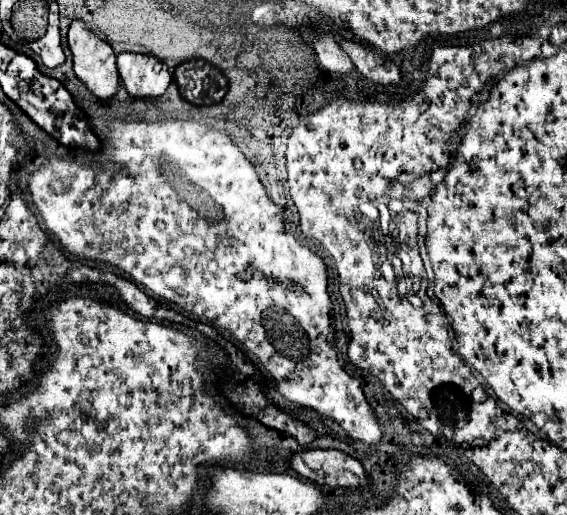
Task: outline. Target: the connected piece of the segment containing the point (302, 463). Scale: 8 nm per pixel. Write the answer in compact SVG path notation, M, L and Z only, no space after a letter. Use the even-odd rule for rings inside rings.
M306 450L292 458L292 468L300 476L320 486L362 488L368 484L362 464L338 450Z

